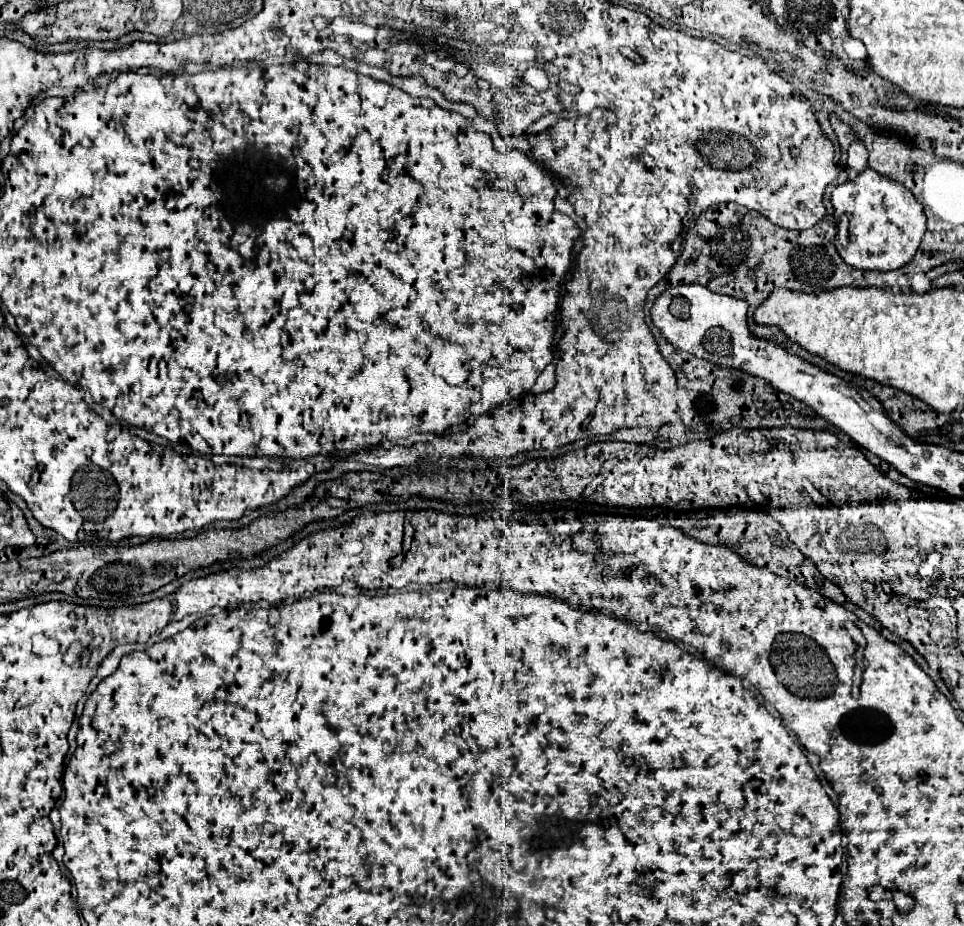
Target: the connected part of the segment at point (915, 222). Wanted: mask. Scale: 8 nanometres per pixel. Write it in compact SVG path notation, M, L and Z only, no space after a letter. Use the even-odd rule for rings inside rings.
M866 169L856 179L834 187L832 205L850 219L848 245L838 247L842 261L862 271L892 271L912 261L920 241L926 233L924 209L914 195L896 181L880 177L876 171Z

